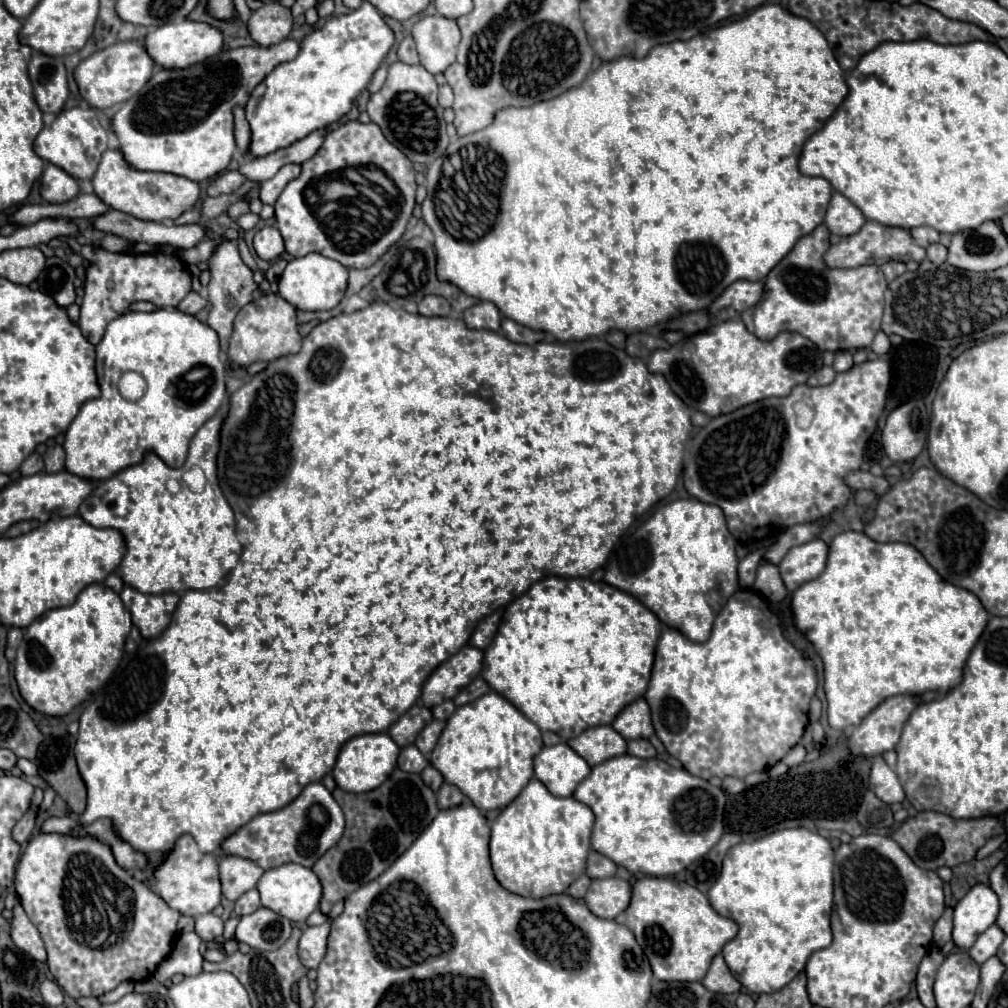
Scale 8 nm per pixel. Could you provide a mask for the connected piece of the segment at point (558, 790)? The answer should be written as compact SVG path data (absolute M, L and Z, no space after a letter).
M565 742L545 746L533 760L535 778L553 796L571 796L577 784L591 772L591 766Z

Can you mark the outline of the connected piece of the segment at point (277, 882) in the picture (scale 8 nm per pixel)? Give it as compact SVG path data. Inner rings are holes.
M283 864L279 868L265 870L265 874L259 878L257 890L261 894L261 906L269 908L291 922L305 922L311 912L319 908L321 900L321 884L319 878L313 874L311 868L299 866L299 864Z

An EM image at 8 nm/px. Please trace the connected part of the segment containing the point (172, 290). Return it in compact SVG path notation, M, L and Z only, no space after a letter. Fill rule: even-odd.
M85 244L81 248L81 256L89 260L89 266L85 268L85 296L81 302L79 328L93 346L101 342L109 318L115 320L117 316L127 314L133 302L147 300L161 308L175 308L191 292L191 272L179 256L167 256L163 252L113 254L93 244ZM107 282L109 282L109 290L107 290Z

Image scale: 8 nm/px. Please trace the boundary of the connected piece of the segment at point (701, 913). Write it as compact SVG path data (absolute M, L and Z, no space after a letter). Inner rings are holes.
M639 878L633 884L631 904L615 920L631 928L651 962L655 978L665 982L701 980L707 974L713 956L719 954L721 948L737 934L737 924L719 916L703 892L673 878Z

